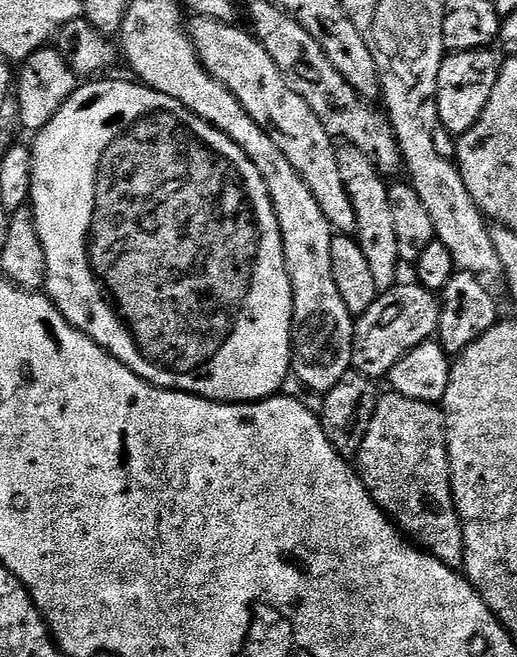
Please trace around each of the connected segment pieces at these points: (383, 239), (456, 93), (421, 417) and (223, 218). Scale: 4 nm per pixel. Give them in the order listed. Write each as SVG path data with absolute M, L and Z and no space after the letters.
M353 144L337 147L336 157L342 182L346 186L346 194L350 194L350 202L354 206L355 240L366 256L378 290L381 292L390 289L398 282L402 261L398 254L398 238L394 235L394 217L390 215L389 185L374 166L374 162L370 162L370 158Z
M479 48L469 52L453 52L445 55L438 70L438 90L436 91L436 118L439 127L445 128L459 138L478 122L490 94L494 94L494 82L498 82L501 61L496 60L495 51Z
M393 390L386 392L376 401L374 418L370 418L370 430L366 430L362 450L354 458L360 481L372 495L373 502L394 518L401 533L411 537L423 551L435 560L442 561L446 567L459 569L464 563L464 527L460 524L452 497L452 471L448 469L448 427L444 421L443 407L430 401L415 401Z
M96 78L91 82L84 82L65 104L53 116L53 120L40 131L35 133L36 141L31 141L32 149L32 199L30 207L36 219L38 238L42 238L42 246L46 250L46 295L53 306L64 315L66 322L70 322L84 332L99 348L105 348L116 360L121 360L135 376L141 376L149 384L157 388L170 388L178 392L190 392L194 396L204 396L208 400L222 400L229 404L248 404L252 400L263 400L265 396L274 396L281 391L280 388L287 382L292 372L292 283L284 257L282 246L282 234L278 226L278 218L274 214L274 206L270 202L270 194L266 190L266 182L262 182L262 174L246 158L246 154L233 142L222 130L218 130L213 124L208 124L199 116L191 112L182 102L162 94L158 90L149 88L139 82L128 80L104 80L108 78Z

